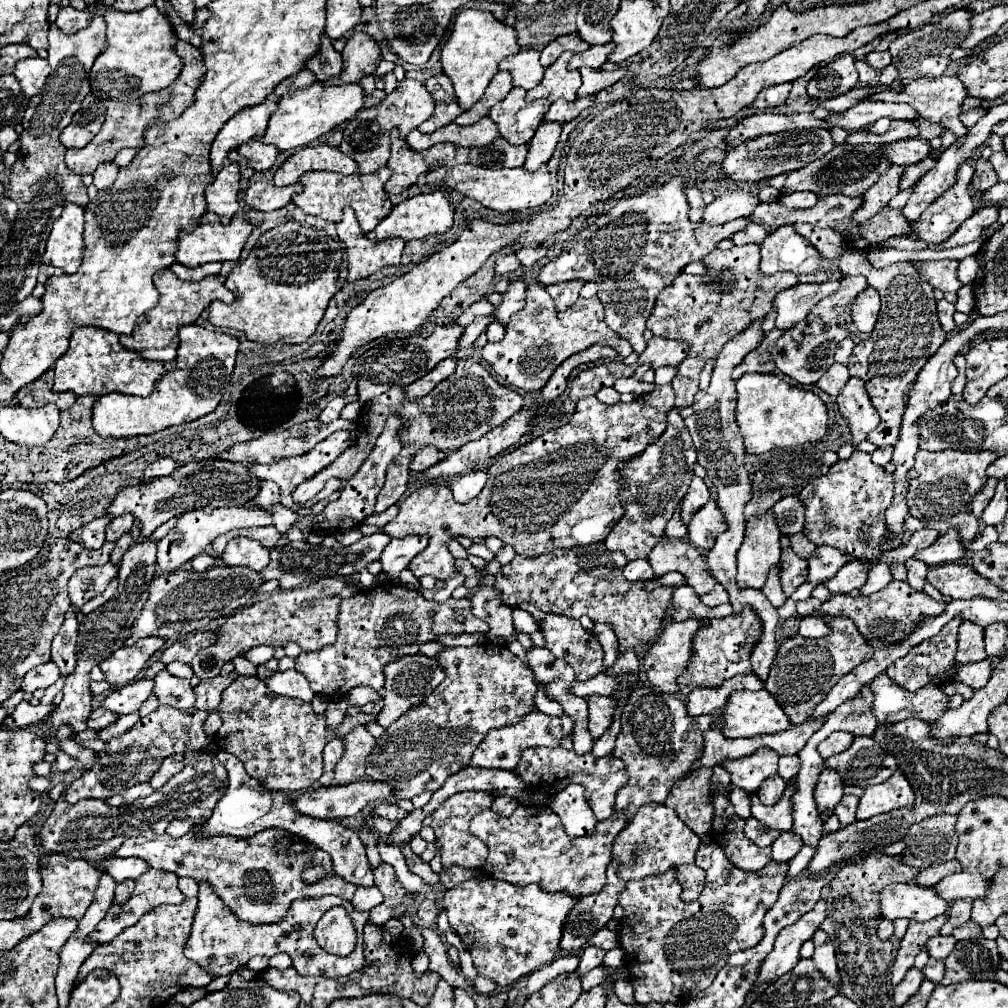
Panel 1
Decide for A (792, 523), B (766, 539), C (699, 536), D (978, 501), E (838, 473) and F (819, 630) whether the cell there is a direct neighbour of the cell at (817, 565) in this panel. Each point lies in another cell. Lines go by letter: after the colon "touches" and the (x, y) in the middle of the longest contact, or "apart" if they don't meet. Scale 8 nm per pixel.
A: apart
B: apart
C: apart
D: apart
E: touches (838, 549)
F: apart

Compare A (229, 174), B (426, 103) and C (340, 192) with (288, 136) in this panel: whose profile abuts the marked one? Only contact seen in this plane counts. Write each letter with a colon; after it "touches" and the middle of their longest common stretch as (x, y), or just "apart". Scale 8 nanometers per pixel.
A: apart
B: touches (353, 117)
C: apart

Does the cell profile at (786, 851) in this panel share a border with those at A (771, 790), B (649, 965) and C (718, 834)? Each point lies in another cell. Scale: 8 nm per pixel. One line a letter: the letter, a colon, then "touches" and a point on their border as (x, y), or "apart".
A: apart
B: touches (779, 862)
C: touches (771, 852)

